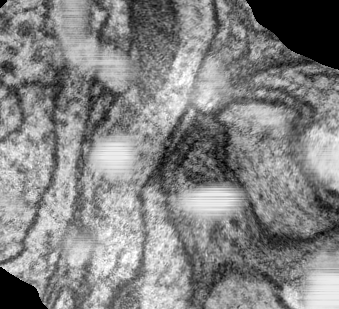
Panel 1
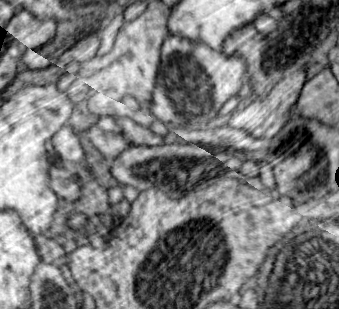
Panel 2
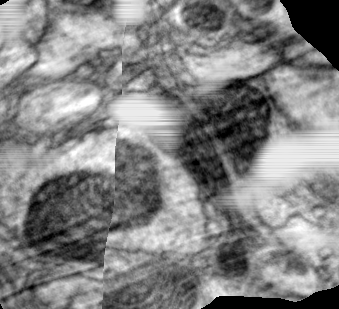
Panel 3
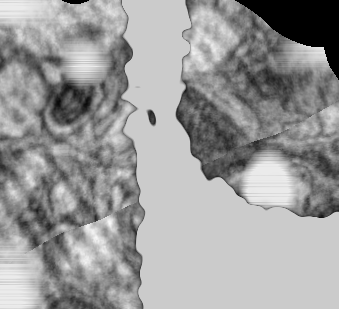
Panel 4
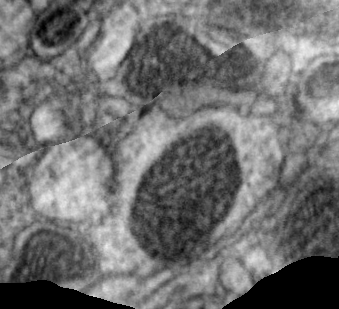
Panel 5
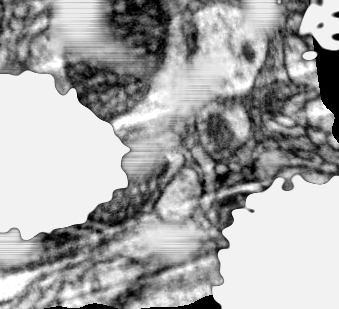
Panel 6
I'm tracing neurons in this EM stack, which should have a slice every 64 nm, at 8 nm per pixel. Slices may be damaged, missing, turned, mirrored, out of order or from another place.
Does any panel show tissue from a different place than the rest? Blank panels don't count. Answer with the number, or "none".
1

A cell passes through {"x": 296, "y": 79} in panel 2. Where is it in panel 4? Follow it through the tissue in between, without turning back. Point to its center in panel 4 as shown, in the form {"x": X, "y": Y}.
{"x": 305, "y": 127}

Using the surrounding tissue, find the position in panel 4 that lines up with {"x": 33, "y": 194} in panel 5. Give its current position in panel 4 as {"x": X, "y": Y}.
{"x": 56, "y": 262}

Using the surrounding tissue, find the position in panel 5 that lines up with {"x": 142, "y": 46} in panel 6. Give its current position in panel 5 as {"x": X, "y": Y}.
{"x": 159, "y": 193}

